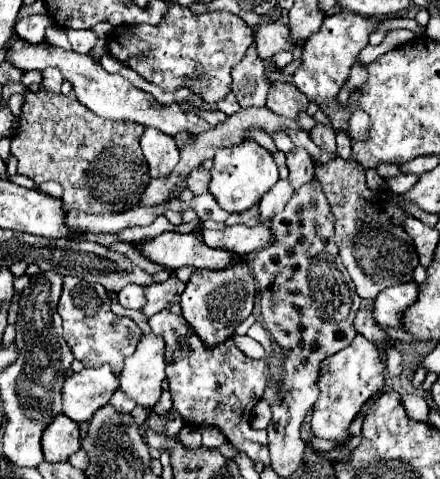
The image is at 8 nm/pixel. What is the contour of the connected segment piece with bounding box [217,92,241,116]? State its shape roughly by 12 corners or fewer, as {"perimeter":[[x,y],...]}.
{"perimeter":[[227,94],[217,108],[231,116],[241,106],[237,104],[235,94]]}

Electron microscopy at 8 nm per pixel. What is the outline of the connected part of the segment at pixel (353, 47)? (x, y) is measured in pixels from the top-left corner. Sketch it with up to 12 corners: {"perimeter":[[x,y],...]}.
{"perimeter":[[327,14],[291,82],[347,132],[337,92],[379,18]]}

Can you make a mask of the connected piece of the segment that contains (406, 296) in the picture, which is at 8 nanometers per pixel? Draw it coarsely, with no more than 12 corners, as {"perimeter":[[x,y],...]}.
{"perimeter":[[405,282],[379,292],[375,322],[401,328],[401,314],[419,286]]}

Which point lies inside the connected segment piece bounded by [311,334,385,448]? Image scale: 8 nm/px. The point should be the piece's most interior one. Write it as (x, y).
(348, 379)

